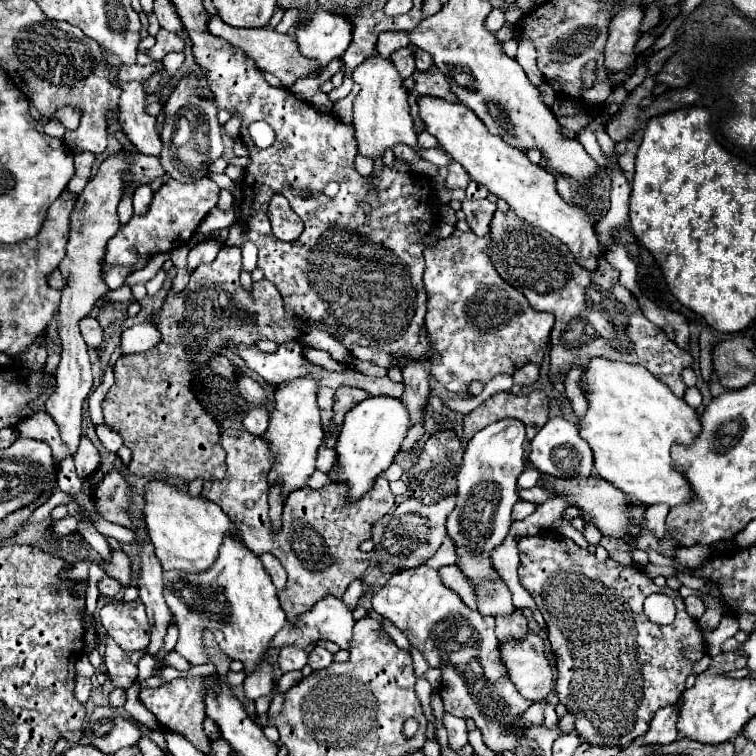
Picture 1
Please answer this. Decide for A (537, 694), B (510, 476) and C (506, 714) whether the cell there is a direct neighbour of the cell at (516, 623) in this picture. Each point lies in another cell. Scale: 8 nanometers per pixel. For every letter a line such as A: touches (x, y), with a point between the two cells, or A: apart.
A: touches (515, 642)
B: touches (507, 615)
C: touches (496, 632)

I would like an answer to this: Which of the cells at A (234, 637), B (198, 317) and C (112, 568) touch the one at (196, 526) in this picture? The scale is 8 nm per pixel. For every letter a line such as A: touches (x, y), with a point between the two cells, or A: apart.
A: touches (211, 565)
B: touches (164, 478)
C: apart

